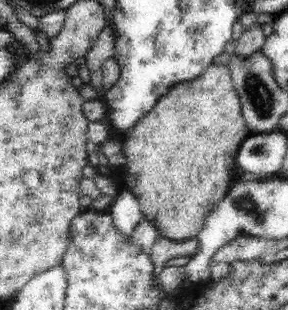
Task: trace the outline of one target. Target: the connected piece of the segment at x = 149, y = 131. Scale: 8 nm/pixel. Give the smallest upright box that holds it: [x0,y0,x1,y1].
[122,64,250,242]

